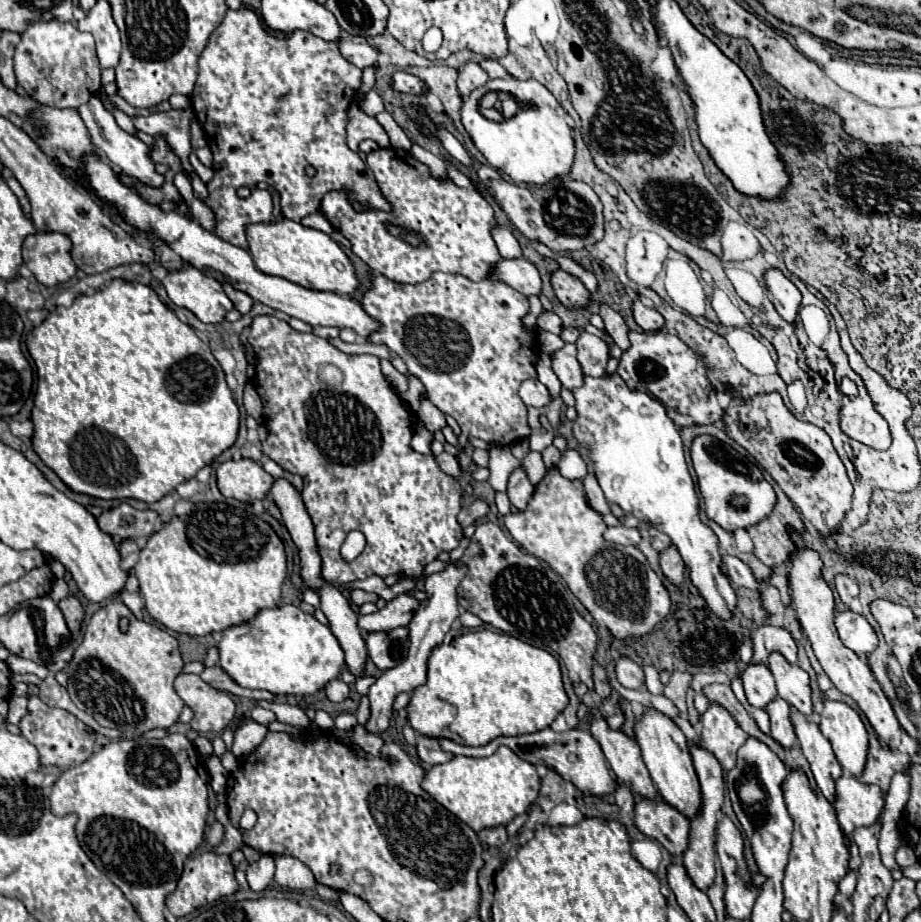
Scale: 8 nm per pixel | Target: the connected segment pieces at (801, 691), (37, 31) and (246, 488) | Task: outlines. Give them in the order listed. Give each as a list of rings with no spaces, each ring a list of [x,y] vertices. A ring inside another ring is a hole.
[[[774,653],[770,657],[770,671],[776,679],[778,695],[786,699],[790,705],[794,705],[800,713],[810,715],[812,713],[812,689],[810,689],[810,677],[806,671],[802,671],[798,665],[790,665],[780,653]]]
[[[40,21],[30,25],[14,53],[14,71],[18,85],[42,105],[66,109],[80,107],[100,89],[100,65],[94,49],[94,37],[78,31],[70,23]]]
[[[252,459],[226,461],[216,469],[216,475],[220,493],[242,503],[264,499],[274,483],[272,475],[268,475],[262,465]]]

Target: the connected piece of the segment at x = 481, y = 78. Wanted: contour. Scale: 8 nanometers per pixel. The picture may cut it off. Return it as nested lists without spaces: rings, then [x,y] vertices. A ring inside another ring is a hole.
[[[468,61],[462,65],[462,69],[458,69],[456,85],[458,85],[458,91],[462,97],[466,97],[466,93],[470,93],[470,89],[486,85],[486,81],[488,81],[488,75],[478,63]]]

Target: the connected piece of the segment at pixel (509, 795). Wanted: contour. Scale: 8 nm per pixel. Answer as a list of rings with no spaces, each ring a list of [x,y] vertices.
[[[500,747],[494,755],[484,759],[454,757],[454,761],[434,765],[426,773],[422,789],[468,827],[480,831],[486,827],[508,825],[516,815],[526,813],[538,797],[540,777],[532,763],[520,759],[512,749]]]

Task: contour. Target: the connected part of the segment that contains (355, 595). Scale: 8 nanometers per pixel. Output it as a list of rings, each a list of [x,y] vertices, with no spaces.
[[[356,589],[356,591],[350,593],[350,601],[352,601],[354,605],[364,605],[364,603],[368,603],[368,601],[370,601],[370,603],[376,603],[376,601],[378,601],[378,595]]]

